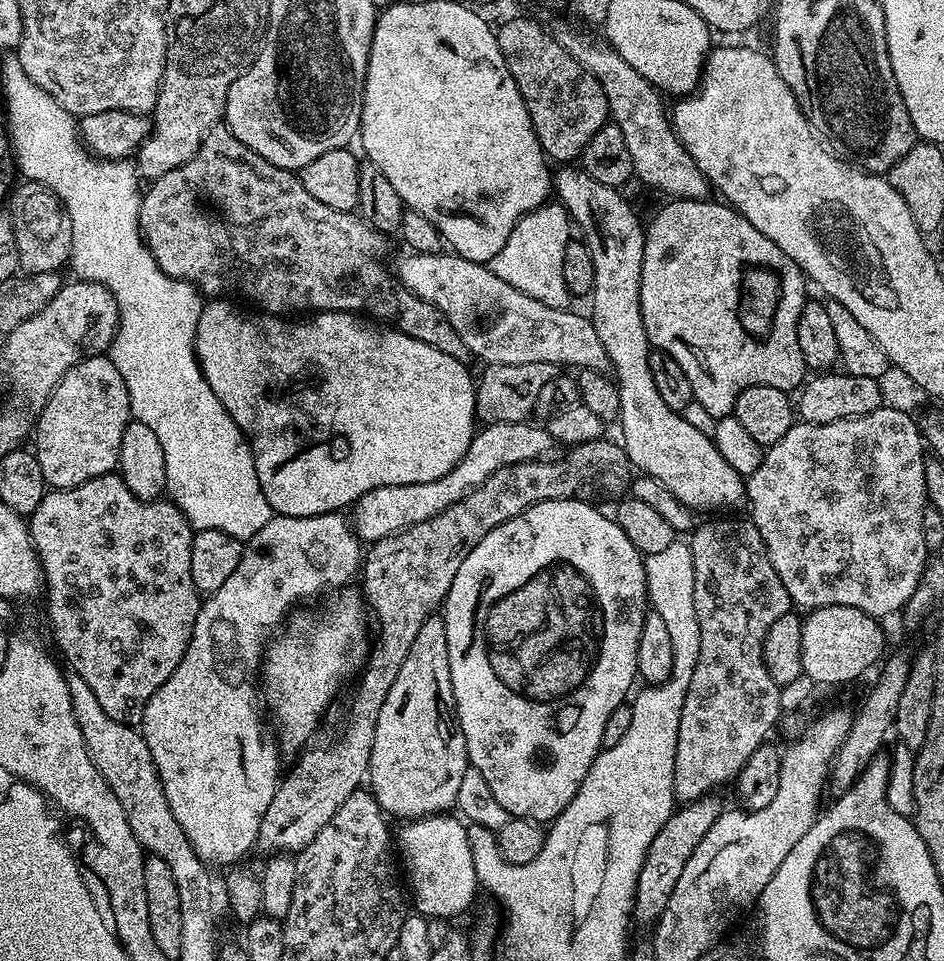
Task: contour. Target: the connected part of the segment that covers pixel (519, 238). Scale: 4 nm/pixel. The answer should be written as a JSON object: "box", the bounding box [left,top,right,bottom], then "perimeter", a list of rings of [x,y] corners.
{"box":[490,202,570,309],"perimeter":[[[545,202],[532,212],[526,213],[510,230],[506,246],[494,254],[490,267],[502,282],[514,286],[522,294],[534,298],[551,308],[567,309],[570,297],[566,282],[562,278],[562,258],[570,239],[568,233],[570,217],[564,205],[559,202]]]}

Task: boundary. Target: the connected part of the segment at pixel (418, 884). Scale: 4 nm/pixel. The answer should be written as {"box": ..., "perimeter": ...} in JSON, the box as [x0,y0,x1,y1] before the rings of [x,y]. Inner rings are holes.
{"box":[398,812,478,919],"perimeter":[[[441,812],[411,819],[410,821],[414,821],[402,827],[398,834],[398,848],[412,886],[415,911],[425,918],[451,919],[452,916],[458,915],[471,904],[476,894],[476,888],[478,892],[478,879],[467,827],[459,817],[454,818],[448,815],[452,814]]]}

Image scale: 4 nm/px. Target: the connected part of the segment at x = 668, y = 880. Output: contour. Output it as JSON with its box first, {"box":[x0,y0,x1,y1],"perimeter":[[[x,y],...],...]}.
{"box":[631,794,722,925],"perimeter":[[[712,794],[701,795],[699,799],[691,799],[681,803],[675,809],[672,816],[662,826],[654,840],[650,842],[645,860],[641,864],[641,870],[636,878],[635,900],[632,902],[631,911],[642,923],[651,925],[660,919],[660,915],[666,910],[670,902],[670,894],[678,882],[678,874],[682,874],[682,866],[690,862],[690,854],[706,838],[706,830],[718,822],[722,811],[722,805],[715,800]]]}

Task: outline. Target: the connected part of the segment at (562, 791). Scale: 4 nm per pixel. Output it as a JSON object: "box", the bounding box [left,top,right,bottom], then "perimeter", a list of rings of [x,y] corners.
{"box":[442,502,646,822],"perimeter":[[[545,502],[531,504],[527,512],[510,518],[500,524],[458,566],[458,574],[454,574],[454,582],[442,603],[442,615],[446,626],[446,646],[450,658],[450,678],[456,699],[456,719],[460,732],[464,735],[466,750],[471,767],[476,768],[482,778],[486,778],[486,786],[490,786],[490,794],[497,799],[498,806],[509,817],[523,818],[533,822],[552,822],[556,816],[570,804],[578,786],[590,770],[592,760],[602,748],[602,730],[606,726],[606,718],[614,714],[619,704],[625,703],[633,691],[632,683],[638,680],[636,663],[638,662],[638,642],[640,628],[644,624],[644,616],[640,612],[640,604],[646,596],[644,586],[644,561],[630,542],[622,534],[611,515],[600,516],[592,512],[588,504],[580,502]]]}

